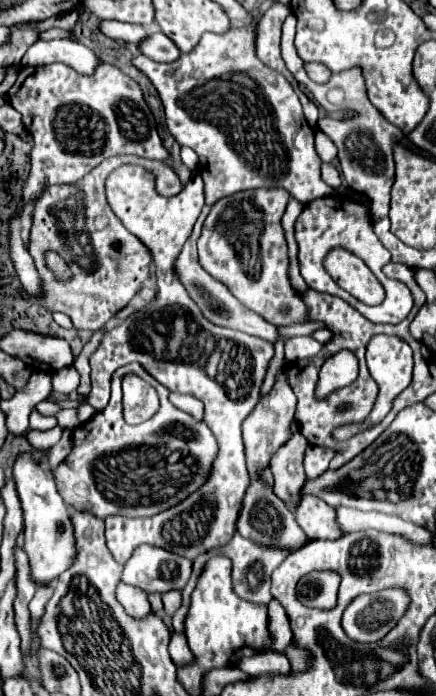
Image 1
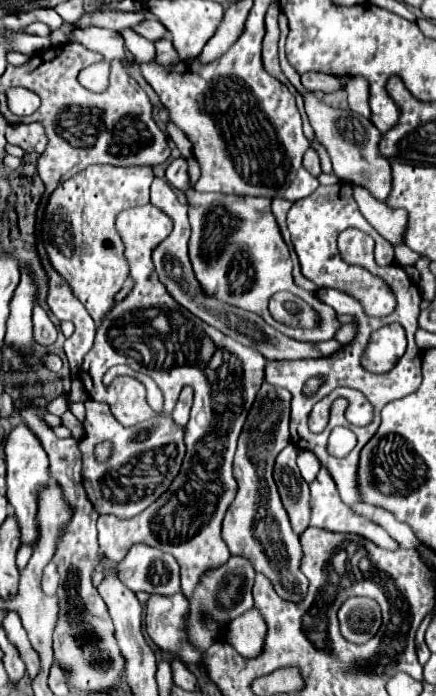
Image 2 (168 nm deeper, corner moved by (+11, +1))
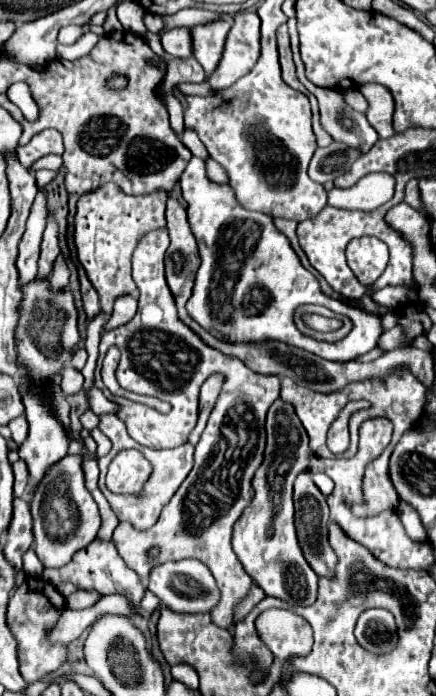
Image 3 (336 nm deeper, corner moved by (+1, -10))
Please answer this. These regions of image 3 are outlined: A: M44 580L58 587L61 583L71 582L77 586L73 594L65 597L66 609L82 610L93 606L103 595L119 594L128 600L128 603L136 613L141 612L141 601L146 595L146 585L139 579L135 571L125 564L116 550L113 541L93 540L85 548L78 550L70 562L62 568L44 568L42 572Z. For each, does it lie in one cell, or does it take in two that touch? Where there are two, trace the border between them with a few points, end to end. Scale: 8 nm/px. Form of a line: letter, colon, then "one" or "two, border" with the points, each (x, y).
A: two, border (78, 588), (96, 589), (102, 595)

